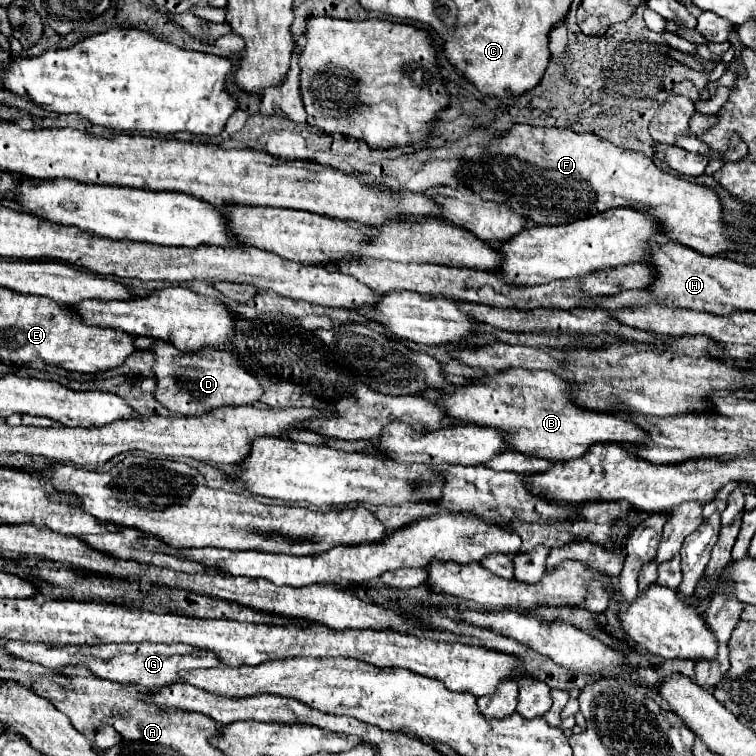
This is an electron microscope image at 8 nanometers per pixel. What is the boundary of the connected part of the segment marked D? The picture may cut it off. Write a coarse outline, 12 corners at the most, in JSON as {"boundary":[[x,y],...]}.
{"boundary":[[154,346],[154,396],[202,416],[262,398],[232,348]]}

